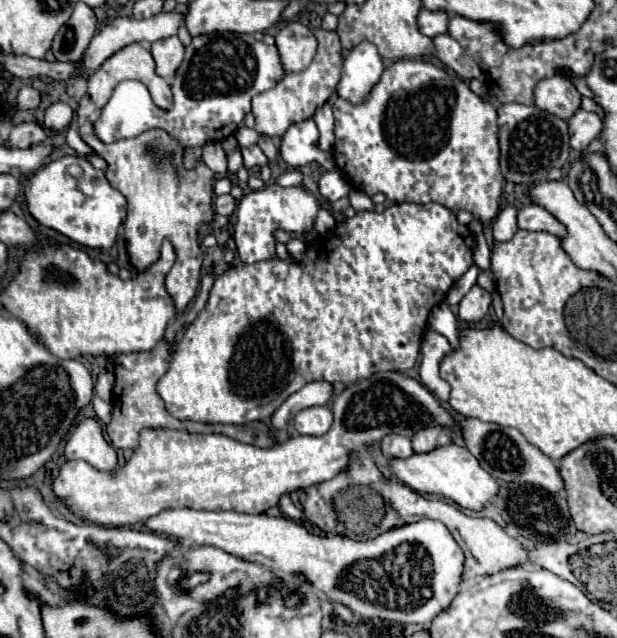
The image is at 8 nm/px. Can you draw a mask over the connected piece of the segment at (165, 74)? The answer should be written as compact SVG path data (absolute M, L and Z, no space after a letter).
M169 36L167 40L157 40L155 44L151 44L151 54L157 64L157 74L165 80L173 80L179 64L183 62L185 48L177 36Z

